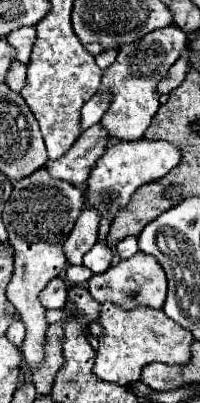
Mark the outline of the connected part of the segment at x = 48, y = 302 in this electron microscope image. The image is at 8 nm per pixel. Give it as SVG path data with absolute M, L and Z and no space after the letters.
M62 278L50 280L40 294L40 302L44 308L64 308L66 298L68 298L68 288Z

